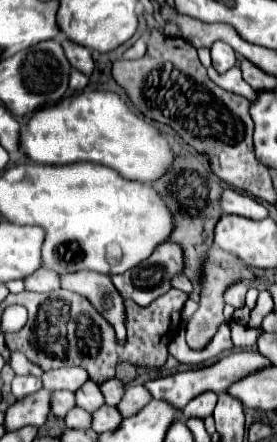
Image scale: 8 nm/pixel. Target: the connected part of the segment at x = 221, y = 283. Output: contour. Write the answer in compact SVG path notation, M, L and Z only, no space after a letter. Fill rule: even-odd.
M215 247L207 253L207 261L205 261L205 277L203 277L203 291L201 291L201 303L197 313L191 317L189 321L189 345L193 349L203 349L207 345L207 341L211 341L211 337L215 335L215 329L225 321L223 317L223 293L229 289L229 285L239 283L239 281L253 281L255 273L253 269L249 269L243 261L239 261L239 257Z

